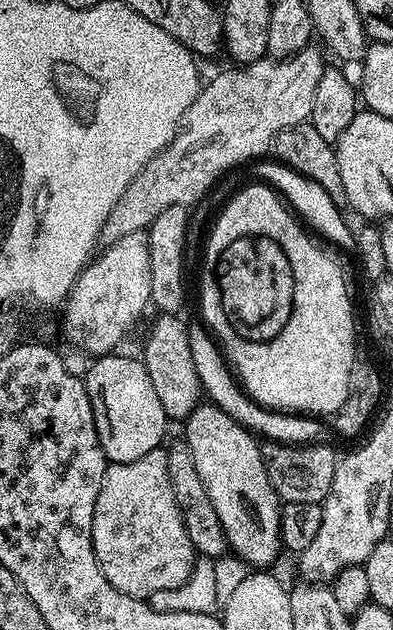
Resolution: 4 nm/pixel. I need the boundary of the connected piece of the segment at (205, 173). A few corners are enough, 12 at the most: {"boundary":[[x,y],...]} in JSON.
{"boundary":[[326,56],[230,66],[127,185],[108,245],[309,122]]}

